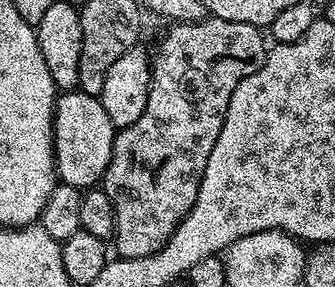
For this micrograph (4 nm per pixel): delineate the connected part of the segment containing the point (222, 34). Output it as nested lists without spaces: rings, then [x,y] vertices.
[[[211,16],[201,22],[171,24],[168,29],[168,32],[159,40],[159,49],[153,52],[153,55],[150,57],[151,81],[147,87],[145,110],[141,110],[141,118],[137,118],[137,122],[133,122],[127,128],[121,128],[116,131],[111,161],[101,181],[103,192],[109,194],[109,198],[113,202],[113,210],[115,211],[113,248],[115,244],[116,250],[119,251],[116,253],[124,260],[141,258],[145,254],[153,254],[157,250],[161,250],[167,244],[168,238],[175,233],[179,223],[187,217],[187,212],[193,206],[193,202],[197,202],[201,178],[205,174],[205,166],[207,165],[209,154],[217,142],[217,134],[221,134],[221,126],[225,122],[225,114],[229,110],[229,98],[233,98],[233,90],[237,90],[237,86],[241,86],[241,82],[245,78],[249,78],[249,74],[261,70],[261,66],[265,62],[269,51],[268,41],[265,39],[265,36],[265,41],[263,41],[263,36],[259,33],[262,31],[256,25],[250,24],[249,22],[229,22],[228,20]]]

